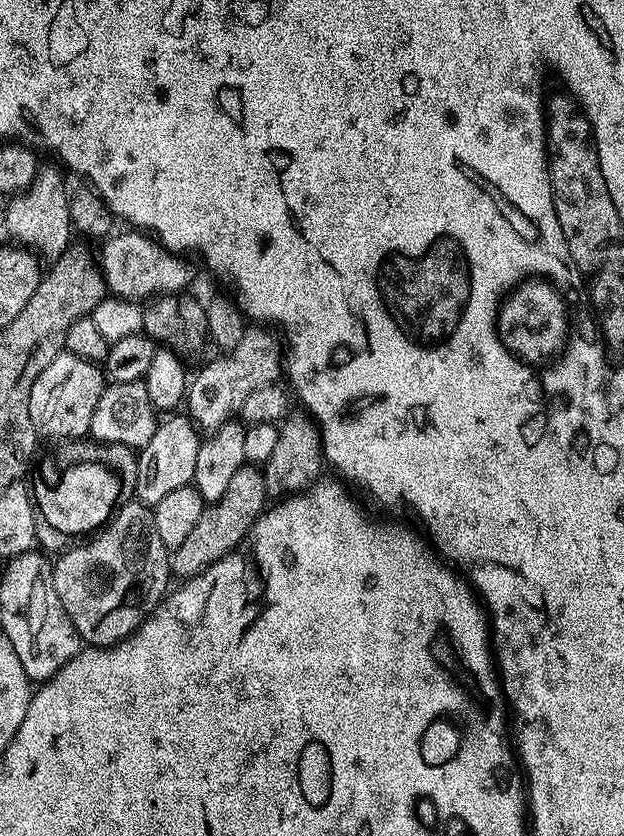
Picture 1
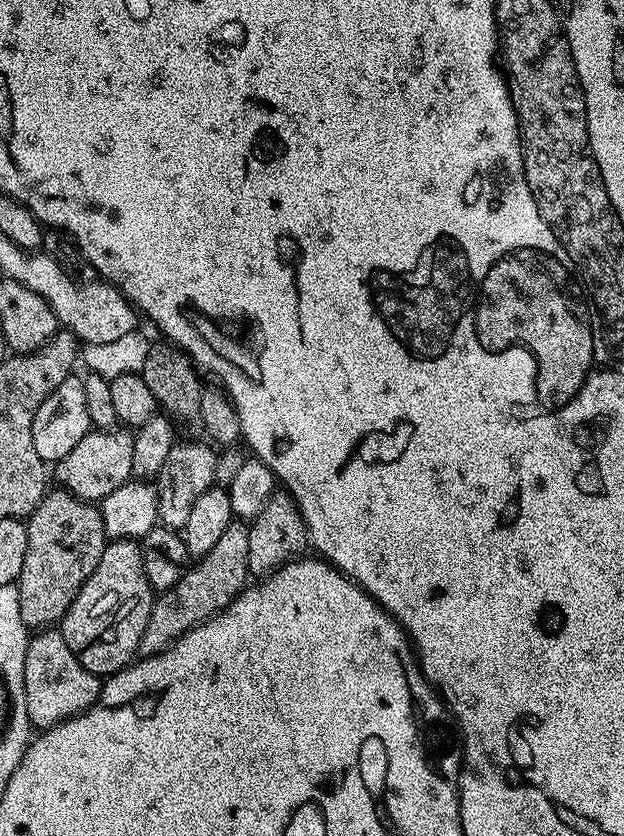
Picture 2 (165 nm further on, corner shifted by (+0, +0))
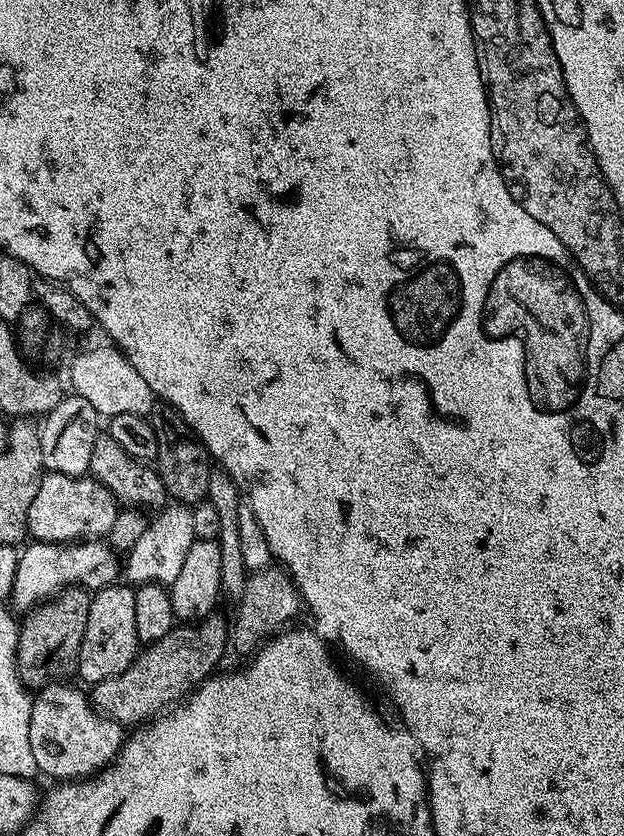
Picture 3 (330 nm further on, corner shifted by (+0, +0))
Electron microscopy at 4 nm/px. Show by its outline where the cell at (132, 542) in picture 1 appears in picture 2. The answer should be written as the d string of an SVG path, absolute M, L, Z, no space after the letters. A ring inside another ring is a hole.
M112 540L105 543L94 574L86 578L74 602L70 602L58 630L74 658L78 658L90 674L107 678L133 663L140 651L153 603L154 593L146 578L141 545L135 540Z

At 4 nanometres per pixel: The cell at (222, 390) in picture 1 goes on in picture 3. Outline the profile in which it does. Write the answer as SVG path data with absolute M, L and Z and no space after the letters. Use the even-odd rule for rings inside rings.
M168 502L153 516L156 517L148 520L142 538L138 538L138 542L134 542L132 549L126 553L122 576L132 586L142 584L171 586L174 578L178 578L178 573L182 571L182 561L186 559L186 550L190 550L190 546L197 539L194 532L194 514L189 505Z

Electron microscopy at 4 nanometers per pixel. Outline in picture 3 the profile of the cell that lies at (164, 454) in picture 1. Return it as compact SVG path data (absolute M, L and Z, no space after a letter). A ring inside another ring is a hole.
M104 542L25 543L18 558L18 570L14 574L11 607L17 613L20 611L20 614L24 614L56 593L64 591L65 588L73 586L85 590L107 588L109 584L117 583L122 572L121 561L118 562L116 559L118 559L117 553Z

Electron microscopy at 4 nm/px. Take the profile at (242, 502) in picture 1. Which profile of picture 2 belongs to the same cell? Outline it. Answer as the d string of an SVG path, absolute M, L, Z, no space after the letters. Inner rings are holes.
M234 522L231 524L226 530L226 534L222 534L222 538L218 538L218 542L214 545L214 550L210 550L210 554L199 557L185 571L184 577L175 586L170 590L159 593L155 597L152 613L146 622L146 630L142 634L139 651L141 657L156 656L159 652L164 652L167 648L171 648L179 636L186 634L190 629L195 628L197 624L201 624L204 620L209 620L211 616L216 616L220 612L223 612L224 609L230 606L230 602L235 600L244 591L250 580L250 573L248 571L248 555L250 554L248 529L249 525L244 522Z

